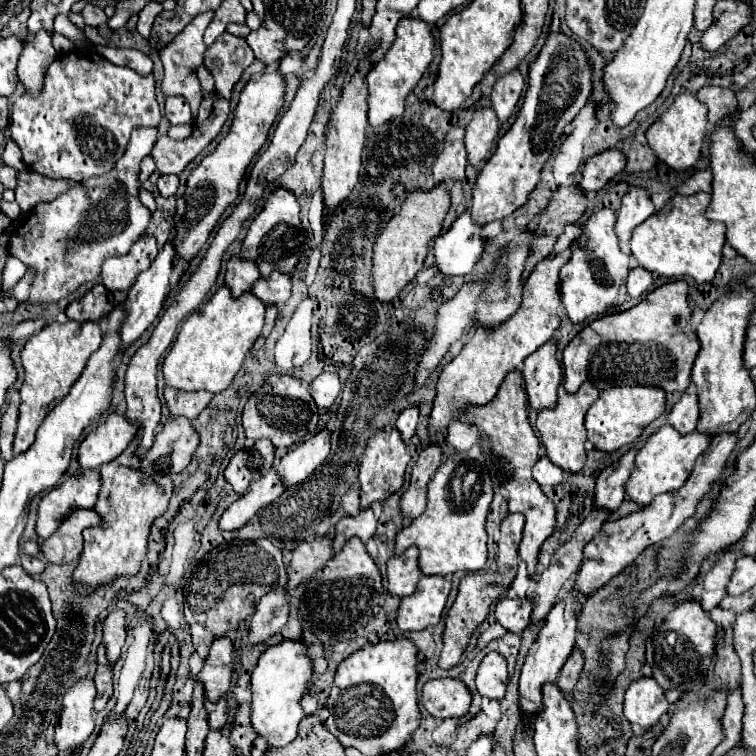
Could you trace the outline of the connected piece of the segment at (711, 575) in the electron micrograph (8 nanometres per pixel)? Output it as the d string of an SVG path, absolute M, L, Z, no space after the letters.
M738 544L736 548L726 551L724 556L712 566L712 570L708 574L704 574L704 588L702 588L702 596L700 596L702 608L712 610L714 606L720 604L720 600L726 596L726 588L728 588L728 582L734 572L734 562L736 562L736 558L743 555L745 555L743 546Z

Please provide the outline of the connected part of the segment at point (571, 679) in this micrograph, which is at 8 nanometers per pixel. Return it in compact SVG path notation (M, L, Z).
M574 648L572 656L568 658L568 662L562 666L560 670L560 676L558 676L558 684L564 686L564 694L570 694L574 684L578 682L580 674L582 674L582 668L584 668L584 656L582 656L582 650L580 648Z

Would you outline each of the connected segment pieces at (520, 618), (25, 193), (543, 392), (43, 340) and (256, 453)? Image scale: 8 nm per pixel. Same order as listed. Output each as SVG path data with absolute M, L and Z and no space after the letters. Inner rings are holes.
M502 598L496 602L494 614L508 632L520 634L530 624L532 602L528 598Z
M30 168L22 170L20 172L20 184L14 190L21 213L16 220L12 221L5 232L10 232L14 226L23 220L26 212L30 212L32 204L50 202L52 198L58 198L62 192L70 190L72 186L78 186L78 182L74 182L74 180L52 180L52 178L46 178L46 176L30 170Z
M556 340L542 344L524 360L522 376L530 408L554 408L558 400L556 392L562 384L562 366L556 360Z
M68 320L66 324L50 322L38 334L32 334L22 350L22 366L26 370L24 386L20 388L22 404L20 404L20 420L14 440L14 454L28 450L36 438L36 430L48 412L68 394L74 380L82 374L86 360L92 352L98 350L102 342L102 330L98 322L74 322Z
M256 440L250 448L238 450L228 462L224 476L238 494L246 494L248 486L264 476L274 464L274 444L270 440Z

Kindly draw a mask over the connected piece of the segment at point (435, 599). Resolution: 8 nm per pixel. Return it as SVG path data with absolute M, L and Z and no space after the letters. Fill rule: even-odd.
M422 576L414 594L404 596L398 608L398 628L424 630L440 622L446 598L450 594L450 582L444 576Z

